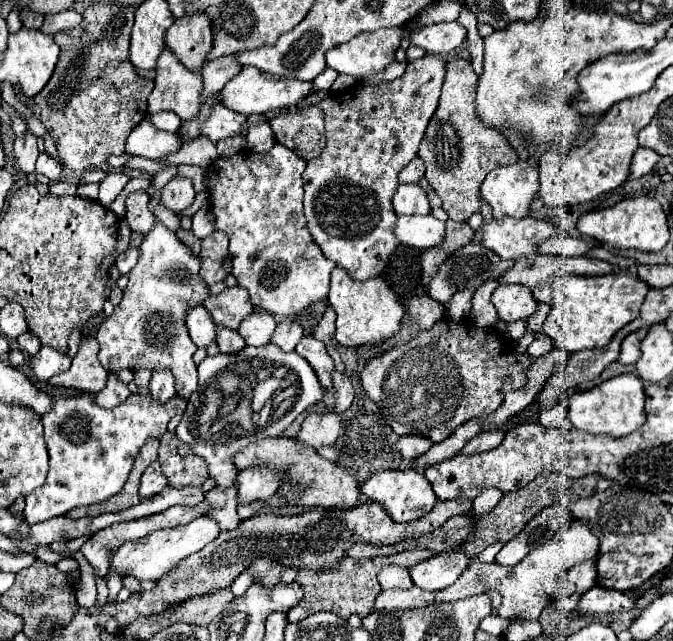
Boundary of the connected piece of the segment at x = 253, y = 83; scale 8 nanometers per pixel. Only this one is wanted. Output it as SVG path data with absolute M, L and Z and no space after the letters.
M244 66L238 76L234 76L224 88L222 88L222 104L232 108L234 112L242 112L246 116L250 114L264 114L270 110L284 110L290 106L296 106L302 98L314 92L312 82L300 82L296 78L276 78L272 74L264 74L256 70L254 66Z

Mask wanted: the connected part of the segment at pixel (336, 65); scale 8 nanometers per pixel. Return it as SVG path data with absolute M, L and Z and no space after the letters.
M382 28L382 30L376 30L376 32L358 34L358 36L352 38L352 42L346 42L346 44L340 44L340 46L328 50L326 62L336 72L350 74L356 80L362 80L366 76L382 72L388 64L392 64L396 60L396 50L398 50L404 34L406 34L406 28Z

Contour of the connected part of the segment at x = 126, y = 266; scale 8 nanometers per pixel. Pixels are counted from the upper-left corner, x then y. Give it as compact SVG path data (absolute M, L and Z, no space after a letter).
M128 248L116 258L116 268L120 270L120 274L128 274L136 266L136 262L138 262L138 248Z

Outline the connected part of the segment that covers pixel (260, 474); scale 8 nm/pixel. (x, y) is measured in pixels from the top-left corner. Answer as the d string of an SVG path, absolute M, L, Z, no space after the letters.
M264 466L240 470L240 474L238 474L238 504L272 498L276 494L276 488L280 486L280 480L282 480L282 474L272 472L270 468L264 468Z

